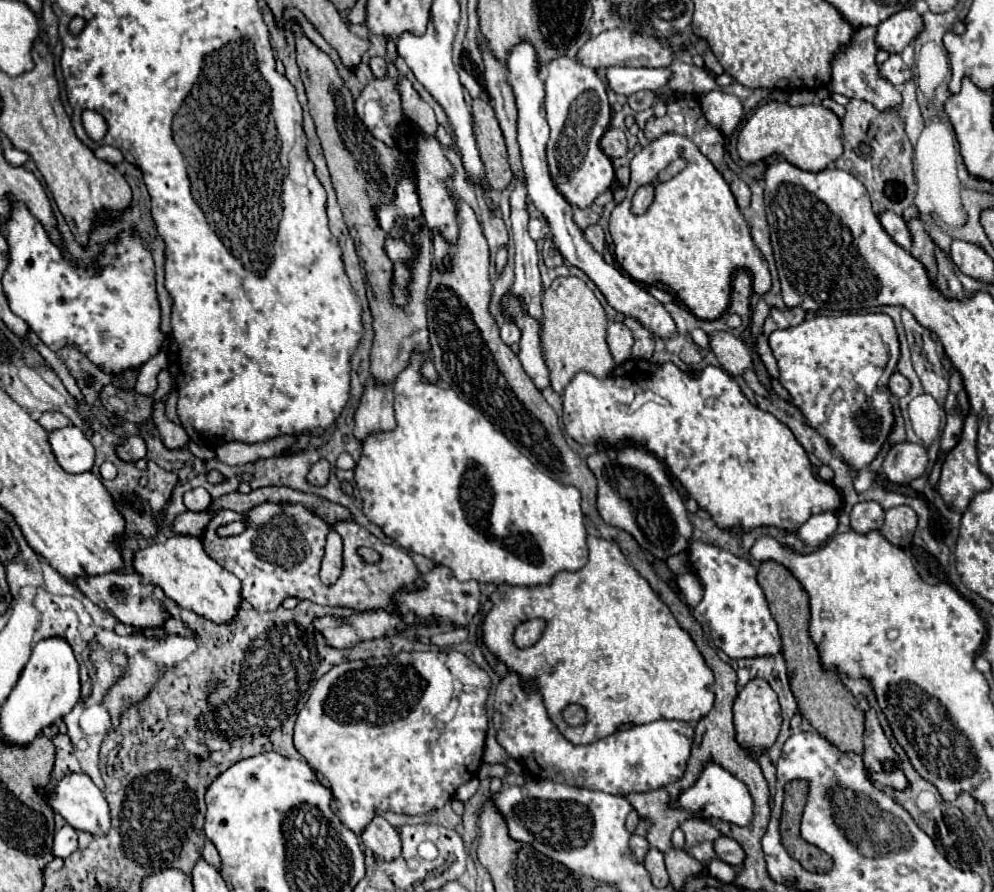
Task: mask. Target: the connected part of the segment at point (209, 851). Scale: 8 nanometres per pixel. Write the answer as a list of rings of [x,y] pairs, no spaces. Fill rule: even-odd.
[[[206,840],[206,846],[204,846],[204,860],[208,862],[208,864],[212,864],[216,870],[222,870],[222,864],[220,864],[220,856],[218,856],[218,852],[216,852],[216,848],[214,848],[214,844],[212,842],[208,842]]]

